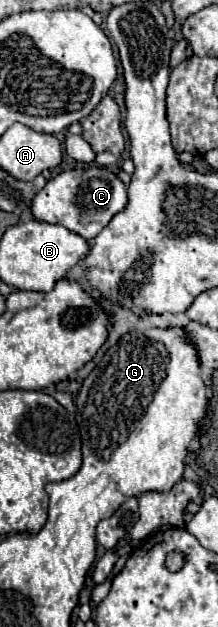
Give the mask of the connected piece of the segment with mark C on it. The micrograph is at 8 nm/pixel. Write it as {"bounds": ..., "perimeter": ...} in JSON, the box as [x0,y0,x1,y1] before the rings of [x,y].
{"bounds":[32,165,128,239],"perimeter":[[[92,165],[84,169],[64,171],[58,173],[54,179],[50,179],[46,187],[38,193],[38,197],[34,197],[32,213],[40,221],[64,225],[72,233],[78,233],[84,239],[92,239],[108,225],[108,221],[116,213],[124,211],[126,205],[128,205],[126,185],[112,171]]]}

